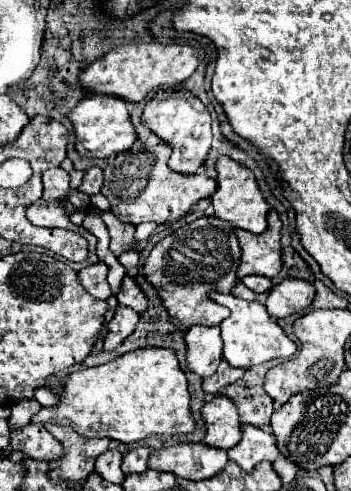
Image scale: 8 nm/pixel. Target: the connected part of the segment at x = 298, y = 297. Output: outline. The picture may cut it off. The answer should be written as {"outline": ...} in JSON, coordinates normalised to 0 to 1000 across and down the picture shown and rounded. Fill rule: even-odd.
{"outline":[[[806,568],[755,609],[755,625],[778,650],[858,637],[897,609],[897,585],[869,568]]]}

